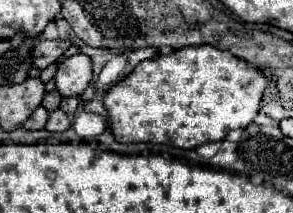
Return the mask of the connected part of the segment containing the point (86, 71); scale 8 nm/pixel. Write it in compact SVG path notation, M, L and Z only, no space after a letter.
M74 54L72 58L64 60L58 66L58 72L54 76L56 90L62 98L68 96L80 96L88 84L92 82L92 62L84 54Z

